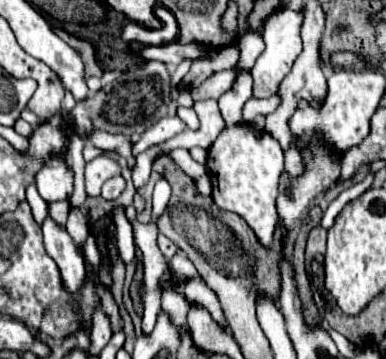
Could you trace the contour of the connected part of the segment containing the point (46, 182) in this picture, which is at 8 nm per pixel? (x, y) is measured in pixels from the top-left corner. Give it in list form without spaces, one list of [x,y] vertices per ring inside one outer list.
[[[49,160],[37,174],[37,190],[47,202],[69,200],[73,194],[73,168],[67,160]]]

